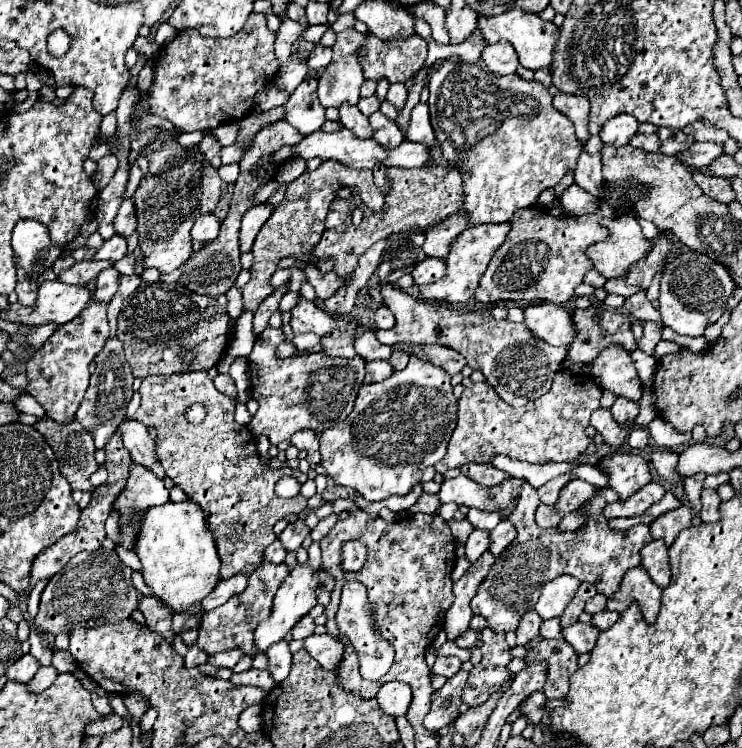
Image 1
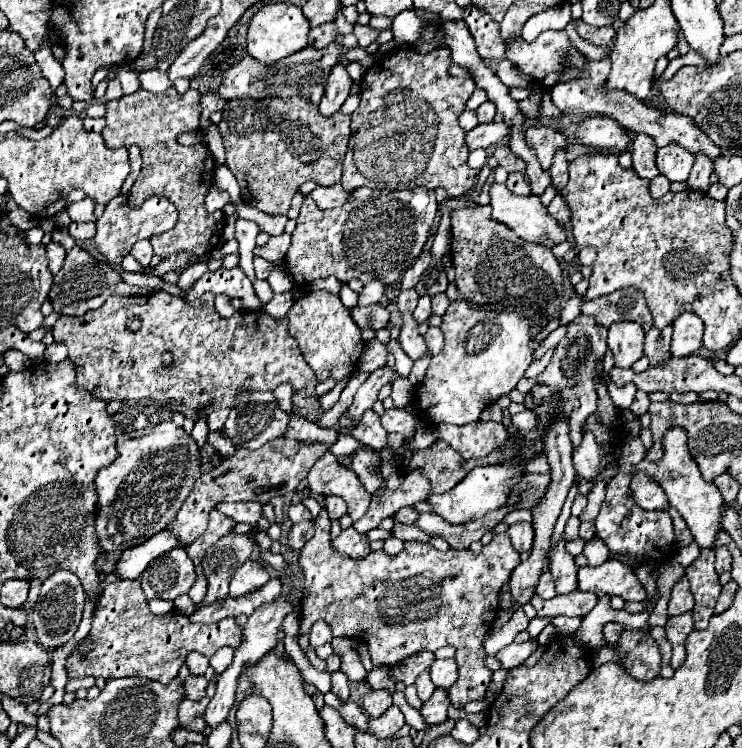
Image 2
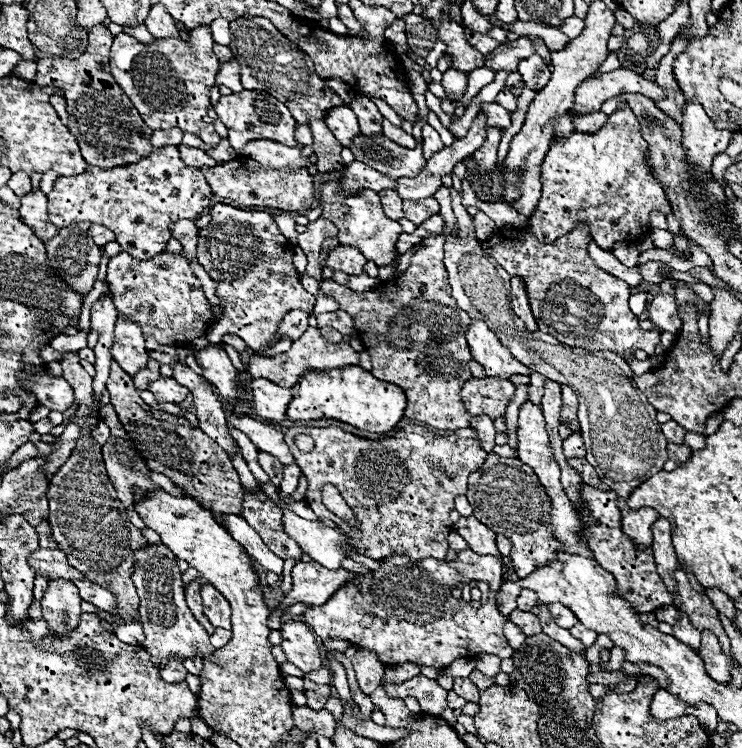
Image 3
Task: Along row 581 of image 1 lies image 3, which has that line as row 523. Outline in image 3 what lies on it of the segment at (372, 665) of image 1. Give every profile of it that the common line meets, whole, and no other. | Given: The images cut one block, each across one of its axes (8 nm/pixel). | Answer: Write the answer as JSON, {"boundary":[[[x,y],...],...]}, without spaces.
{"boundary":[[[324,486],[322,500],[324,500],[324,504],[326,504],[326,508],[328,508],[330,512],[334,512],[336,516],[340,516],[342,520],[346,520],[346,522],[350,522],[350,524],[356,524],[356,518],[352,516],[352,510],[348,508],[348,504],[346,504],[344,498],[340,496],[340,492],[336,492],[336,488]]]}

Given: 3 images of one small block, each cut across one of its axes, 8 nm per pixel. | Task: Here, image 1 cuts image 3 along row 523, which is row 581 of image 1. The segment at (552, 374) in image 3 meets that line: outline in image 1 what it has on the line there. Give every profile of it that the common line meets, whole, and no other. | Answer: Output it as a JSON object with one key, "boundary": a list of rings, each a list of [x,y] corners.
{"boundary":[[[636,566],[624,574],[620,590],[608,598],[606,608],[614,612],[622,612],[624,608],[628,608],[632,600],[636,600],[640,608],[644,608],[644,620],[652,624],[660,608],[660,594],[662,588],[650,578],[650,574],[646,574],[642,566]]]}

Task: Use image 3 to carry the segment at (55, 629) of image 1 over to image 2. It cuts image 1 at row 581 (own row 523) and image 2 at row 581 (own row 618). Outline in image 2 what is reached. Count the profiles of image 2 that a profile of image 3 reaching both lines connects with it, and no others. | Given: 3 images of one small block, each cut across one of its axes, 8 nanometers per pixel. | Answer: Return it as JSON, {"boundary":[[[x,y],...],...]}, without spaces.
{"boundary":[[[116,580],[108,584],[94,610],[92,630],[88,634],[94,640],[94,648],[82,658],[80,650],[74,650],[68,658],[68,678],[124,678],[140,676],[162,684],[172,682],[190,652],[200,652],[212,658],[222,646],[240,646],[242,626],[236,626],[234,618],[224,618],[216,624],[192,624],[184,614],[170,612],[156,616],[148,610],[148,600],[142,592],[140,580]]]}

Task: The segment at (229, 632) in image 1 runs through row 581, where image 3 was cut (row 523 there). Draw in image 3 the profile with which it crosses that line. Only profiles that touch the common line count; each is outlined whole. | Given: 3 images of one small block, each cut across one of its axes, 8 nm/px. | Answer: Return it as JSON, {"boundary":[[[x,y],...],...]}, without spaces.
{"boundary":[[[258,490],[256,494],[244,492],[244,512],[240,516],[248,520],[248,524],[256,528],[256,532],[260,532],[264,544],[268,544],[268,548],[276,552],[276,556],[284,560],[292,558],[296,562],[302,558],[304,552],[300,550],[300,546],[284,532],[282,508],[278,508],[276,502],[262,490]]]}

